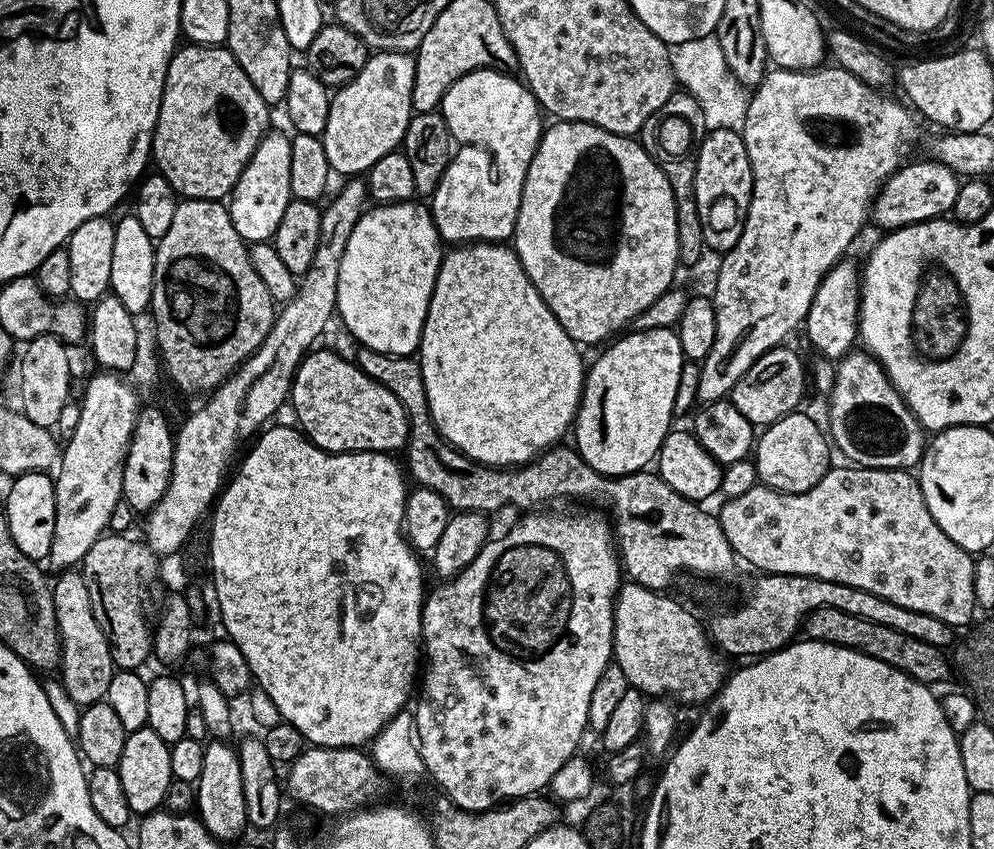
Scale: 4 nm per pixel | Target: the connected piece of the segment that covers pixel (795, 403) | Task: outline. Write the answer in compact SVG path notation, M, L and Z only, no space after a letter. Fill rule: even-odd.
M789 346L772 348L738 382L732 387L730 399L742 418L746 418L753 426L767 426L778 422L783 416L789 416L801 407L804 400L804 383L808 376L804 373L804 364L800 356Z

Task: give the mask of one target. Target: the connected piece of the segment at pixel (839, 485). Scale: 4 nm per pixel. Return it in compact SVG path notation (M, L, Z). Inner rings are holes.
M844 466L848 468L829 467L828 472L814 486L805 492L790 494L779 492L773 488L755 486L738 497L725 499L724 509L718 512L720 528L726 534L726 542L730 542L732 549L736 551L737 557L754 567L760 568L764 574L790 574L791 576L809 576L810 578L822 578L826 582L842 582L842 586L854 586L858 590L866 590L870 594L878 594L878 598L886 598L886 602L894 602L894 606L902 606L906 610L914 610L922 614L930 614L942 622L951 624L953 629L960 630L963 624L972 620L972 615L978 612L976 606L976 595L974 594L974 570L976 560L973 553L968 552L958 542L954 542L934 522L930 510L924 501L924 495L920 489L919 479L911 471L903 468L862 468L859 466Z

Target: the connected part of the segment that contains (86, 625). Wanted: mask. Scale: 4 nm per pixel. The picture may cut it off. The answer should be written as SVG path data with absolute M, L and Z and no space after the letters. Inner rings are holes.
M64 570L52 584L54 614L60 635L60 667L58 676L70 698L79 706L87 706L105 699L110 690L110 678L114 671L112 645L109 644L98 618L94 618L92 595L83 571Z

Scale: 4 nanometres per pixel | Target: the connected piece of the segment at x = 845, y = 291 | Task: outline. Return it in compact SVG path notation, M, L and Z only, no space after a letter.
M851 258L838 261L833 268L822 278L818 290L814 294L814 302L810 302L808 317L804 319L803 331L808 331L808 340L831 362L839 362L853 351L858 340L860 330L860 277L862 268L859 263L855 264Z

